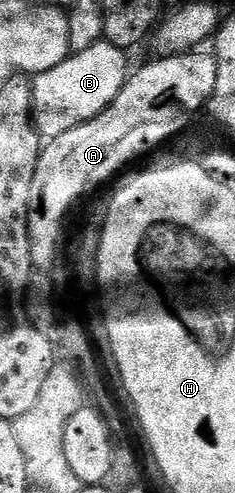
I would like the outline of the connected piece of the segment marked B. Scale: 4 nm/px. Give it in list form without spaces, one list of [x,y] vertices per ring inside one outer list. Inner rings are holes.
[[[102,40],[91,48],[70,53],[63,64],[55,64],[55,68],[36,75],[31,82],[33,123],[42,139],[63,136],[63,132],[71,132],[71,128],[102,114],[129,79],[131,65],[125,58],[126,51]]]

